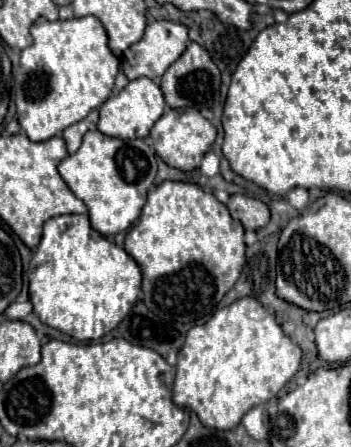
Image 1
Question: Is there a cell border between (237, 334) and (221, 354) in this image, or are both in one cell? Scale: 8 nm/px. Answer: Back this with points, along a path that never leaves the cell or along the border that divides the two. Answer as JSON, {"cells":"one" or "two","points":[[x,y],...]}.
{"cells":"one","points":[[220,337]]}

